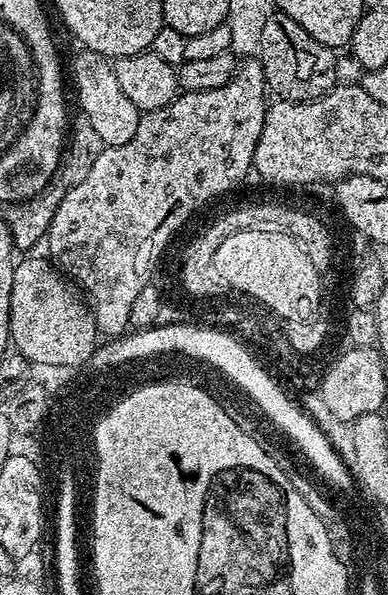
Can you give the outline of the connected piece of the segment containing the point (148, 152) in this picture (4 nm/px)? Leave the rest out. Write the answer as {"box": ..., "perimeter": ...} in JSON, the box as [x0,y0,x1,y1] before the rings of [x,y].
{"box":[45,57,269,337],"perimeter":[[[251,57],[238,64],[237,70],[232,75],[229,82],[221,85],[217,89],[205,89],[204,91],[183,91],[176,95],[169,105],[161,109],[153,109],[140,114],[137,133],[133,133],[130,141],[125,141],[125,145],[120,147],[104,147],[101,157],[93,161],[93,169],[85,176],[85,181],[72,183],[69,193],[65,193],[65,201],[61,201],[61,206],[57,209],[57,214],[53,217],[53,225],[49,225],[47,238],[45,240],[46,254],[50,256],[54,264],[60,271],[66,273],[81,288],[83,295],[89,300],[94,308],[98,334],[103,337],[116,337],[128,334],[131,322],[129,312],[133,309],[133,301],[141,294],[141,289],[145,289],[152,282],[151,274],[155,271],[155,266],[159,263],[159,258],[163,255],[163,250],[167,247],[167,242],[175,235],[175,230],[194,213],[198,207],[206,205],[210,199],[215,199],[218,195],[223,195],[226,191],[231,191],[243,178],[247,171],[252,170],[255,161],[255,150],[257,141],[261,137],[261,129],[265,125],[265,113],[269,106],[269,92],[263,65],[258,58]]]}

